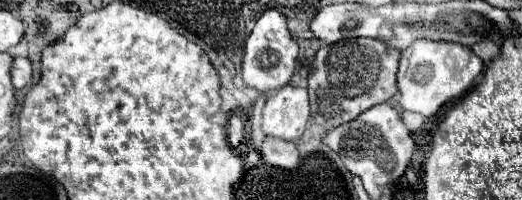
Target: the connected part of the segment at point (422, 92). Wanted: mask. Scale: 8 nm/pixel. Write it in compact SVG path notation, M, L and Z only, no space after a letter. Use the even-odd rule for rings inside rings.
M423 37L415 39L413 45L403 51L399 61L399 73L397 73L397 85L401 91L399 103L407 111L433 117L443 103L465 95L473 87L483 67L485 67L483 59L477 57L471 47L465 47L461 43L423 39Z

